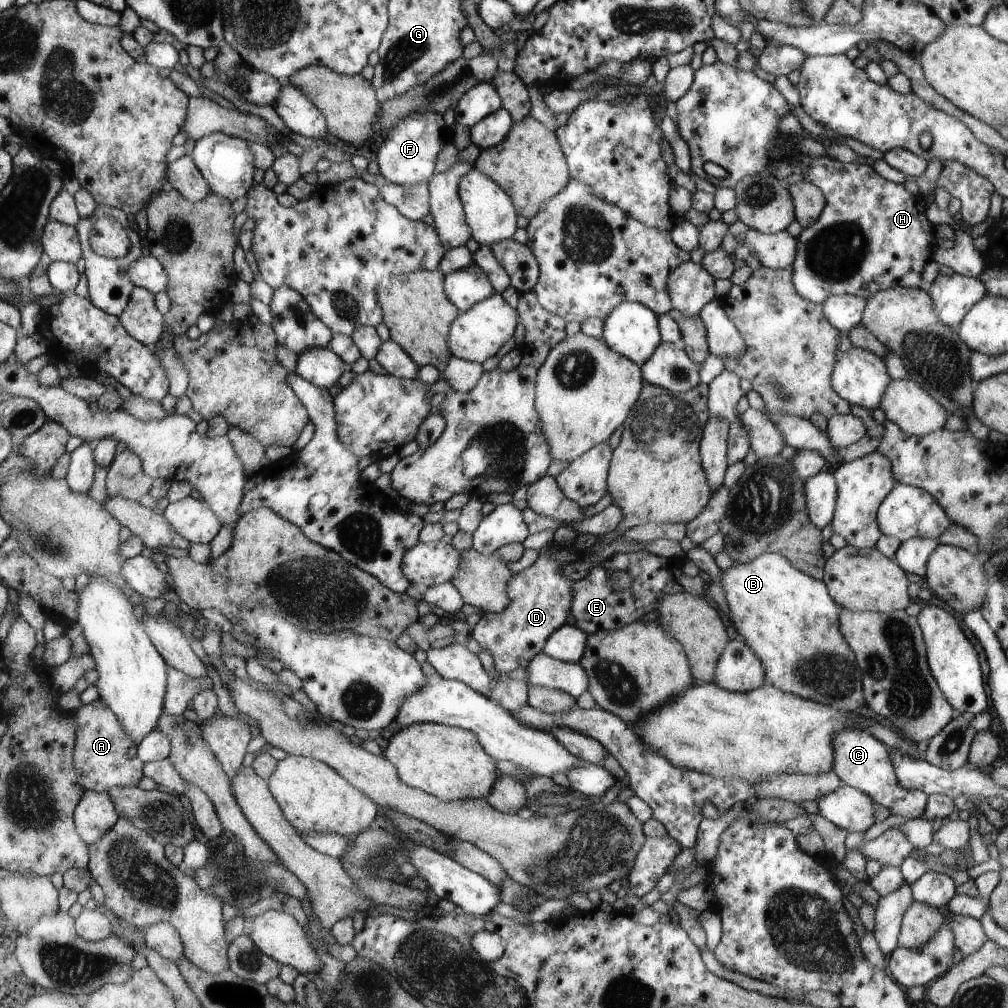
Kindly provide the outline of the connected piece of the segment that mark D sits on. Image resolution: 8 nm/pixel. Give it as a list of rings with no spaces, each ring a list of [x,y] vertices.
[[[539,554],[537,560],[530,567],[516,573],[511,578],[510,588],[508,588],[510,605],[499,613],[482,613],[480,621],[474,626],[473,640],[476,640],[481,648],[492,654],[496,671],[501,676],[505,672],[516,670],[516,668],[527,668],[531,658],[543,652],[543,646],[551,634],[566,624],[568,611],[571,610],[573,582],[562,576],[562,566],[565,564],[551,560],[548,555]]]

